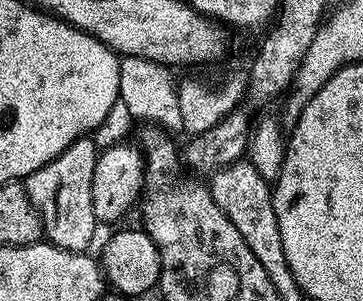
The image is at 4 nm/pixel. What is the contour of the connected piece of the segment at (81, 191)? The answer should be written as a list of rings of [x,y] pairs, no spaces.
[[[85,137],[74,141],[58,158],[42,165],[42,169],[30,173],[23,180],[34,209],[40,214],[44,226],[43,238],[67,251],[87,252],[98,230],[94,217],[94,196],[90,193],[98,154],[94,140]]]

